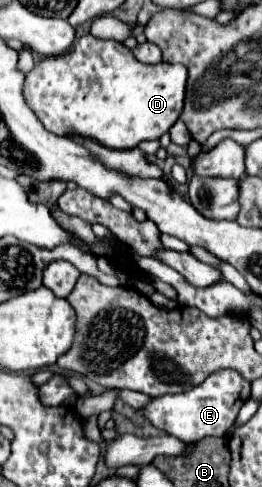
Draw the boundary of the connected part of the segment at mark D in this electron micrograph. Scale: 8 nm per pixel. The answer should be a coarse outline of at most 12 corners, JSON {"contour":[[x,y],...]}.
{"contour":[[86,34],[24,98],[58,136],[108,148],[180,118],[184,64],[144,64]]}

